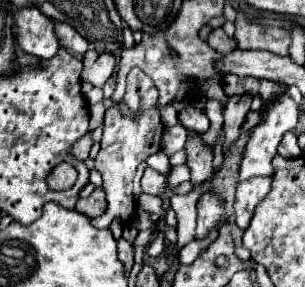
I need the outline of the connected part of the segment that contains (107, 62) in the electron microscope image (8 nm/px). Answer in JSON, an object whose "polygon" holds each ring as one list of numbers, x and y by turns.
{"polygon":[[101,53,93,67,83,69,81,79,83,79,83,81,89,81,89,83,93,83,95,87,103,87,103,85,105,85,105,81,113,75,115,67,117,67,115,57,113,57,111,53]]}

